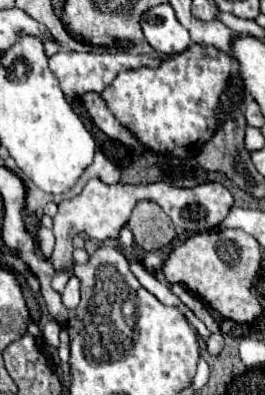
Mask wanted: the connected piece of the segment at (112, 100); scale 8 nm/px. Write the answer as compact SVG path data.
M190 45L158 67L126 69L100 93L114 117L154 153L196 155L216 131L218 101L232 73L232 57L210 45Z

